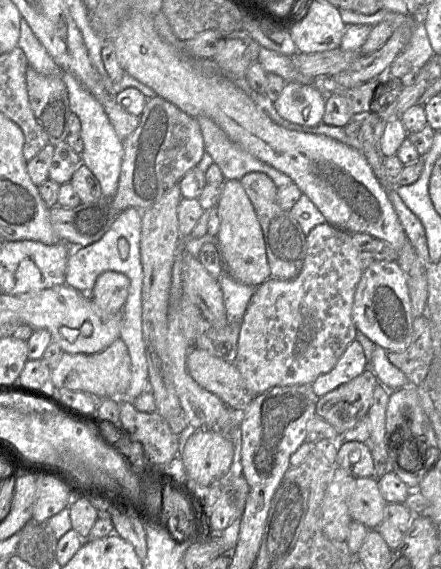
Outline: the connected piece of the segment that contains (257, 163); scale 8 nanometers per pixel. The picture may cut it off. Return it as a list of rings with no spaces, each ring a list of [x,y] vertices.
[[[199,117],[205,153],[211,156],[225,180],[241,180],[250,172],[267,174],[277,187],[289,185],[292,180],[285,173],[259,160],[233,143],[211,119]]]

